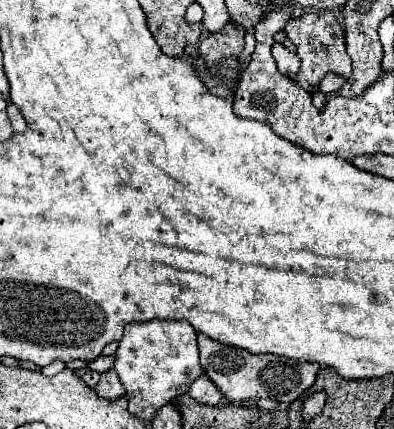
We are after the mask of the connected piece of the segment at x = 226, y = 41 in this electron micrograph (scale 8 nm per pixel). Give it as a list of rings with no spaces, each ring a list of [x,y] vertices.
[[[228,23],[220,33],[208,35],[200,43],[200,55],[206,61],[206,67],[220,65],[224,59],[238,57],[244,49],[244,29]]]

